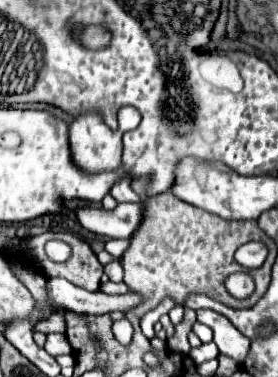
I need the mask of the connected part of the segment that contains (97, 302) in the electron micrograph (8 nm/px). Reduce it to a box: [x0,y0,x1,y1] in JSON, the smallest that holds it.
[48,278,140,314]

